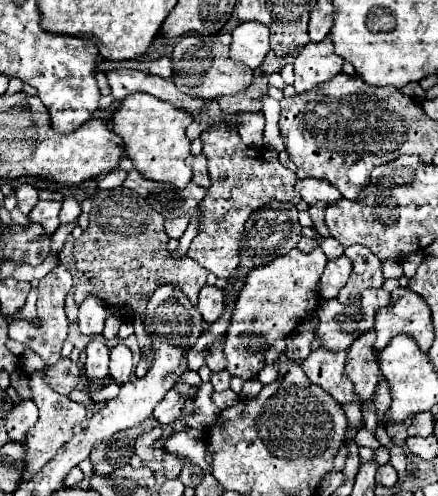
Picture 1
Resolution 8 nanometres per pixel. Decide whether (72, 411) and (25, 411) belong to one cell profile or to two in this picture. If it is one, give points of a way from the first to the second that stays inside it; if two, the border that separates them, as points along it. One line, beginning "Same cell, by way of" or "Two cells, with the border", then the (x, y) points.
Two cells, with the border (23, 443), (23, 441), (25, 440), (26, 432), (30, 428), (34, 427), (34, 424), (38, 421), (39, 416), (37, 406), (31, 399)

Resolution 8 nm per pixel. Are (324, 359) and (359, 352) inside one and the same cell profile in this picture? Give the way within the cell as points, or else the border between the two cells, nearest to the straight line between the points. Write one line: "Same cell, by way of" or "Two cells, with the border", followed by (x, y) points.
Two cells, with the border (347, 351), (345, 375), (354, 385), (353, 391), (360, 403)

